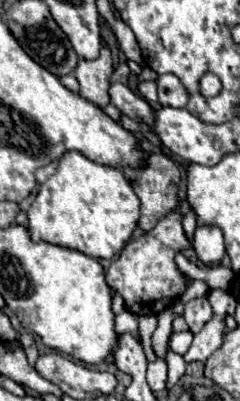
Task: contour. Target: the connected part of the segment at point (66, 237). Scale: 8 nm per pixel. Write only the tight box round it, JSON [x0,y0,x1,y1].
[26,151,140,259]

